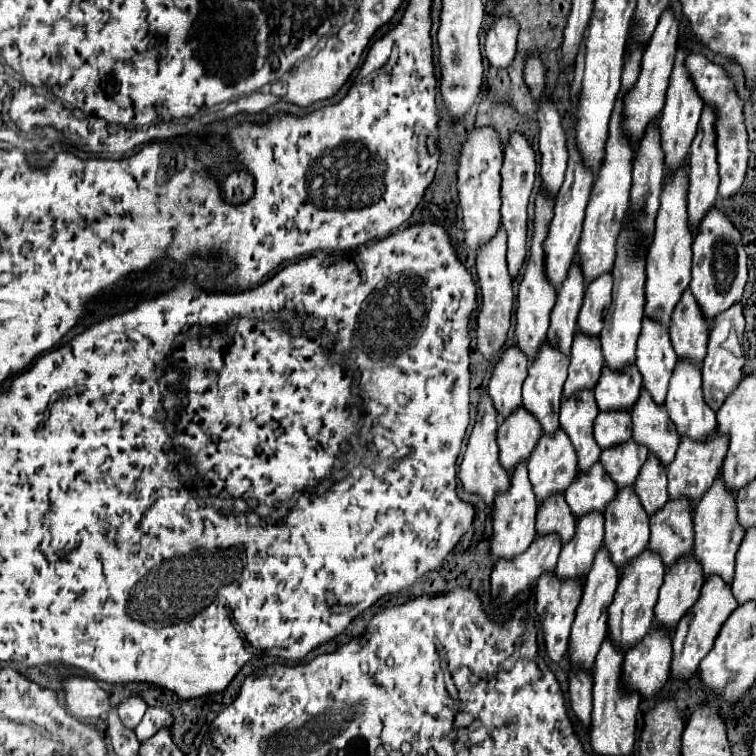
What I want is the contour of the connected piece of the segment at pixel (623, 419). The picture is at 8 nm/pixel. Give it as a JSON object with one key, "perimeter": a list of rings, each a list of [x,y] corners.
{"perimeter":[[[600,411],[594,421],[594,439],[600,449],[624,443],[632,437],[630,411]]]}

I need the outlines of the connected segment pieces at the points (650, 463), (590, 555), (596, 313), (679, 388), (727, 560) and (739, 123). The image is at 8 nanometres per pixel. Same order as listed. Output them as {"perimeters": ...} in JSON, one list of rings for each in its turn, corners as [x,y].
{"perimeters":[[[[648,455],[640,475],[634,483],[636,495],[640,497],[648,515],[654,515],[666,501],[668,501],[668,481],[666,481],[666,467],[660,465],[656,455]]],[[[590,511],[576,521],[574,537],[562,547],[556,573],[562,579],[584,577],[596,555],[596,549],[604,541],[604,515],[600,511]]],[[[612,273],[596,277],[584,295],[584,303],[578,315],[578,329],[588,335],[600,335],[604,327],[604,309],[612,301]]],[[[680,359],[672,371],[672,379],[668,385],[668,395],[664,405],[668,407],[670,419],[674,421],[680,435],[688,435],[692,439],[706,439],[716,429],[716,413],[706,405],[702,395],[702,371],[700,365],[688,363],[688,359]]],[[[716,477],[716,483],[704,493],[704,497],[694,507],[694,555],[704,567],[704,577],[716,573],[726,583],[732,583],[734,575],[734,555],[742,543],[742,537],[746,529],[738,523],[738,511],[736,511],[736,495],[726,489],[724,479]]],[[[692,53],[686,59],[686,67],[692,75],[692,81],[704,101],[710,101],[718,111],[718,125],[716,125],[716,147],[718,147],[718,165],[720,165],[720,187],[718,193],[722,197],[732,197],[736,191],[740,191],[742,181],[746,177],[746,163],[748,163],[748,133],[744,125],[744,113],[742,113],[742,99],[738,97],[734,81],[728,77],[722,65],[710,61],[702,53]]]]}

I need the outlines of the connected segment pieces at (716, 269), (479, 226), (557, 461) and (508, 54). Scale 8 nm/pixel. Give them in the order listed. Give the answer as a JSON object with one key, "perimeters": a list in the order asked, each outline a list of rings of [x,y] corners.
{"perimeters":[[[[712,207],[700,221],[694,235],[692,249],[694,249],[694,265],[692,265],[690,289],[696,301],[700,303],[706,315],[706,321],[712,325],[714,317],[720,311],[726,311],[732,303],[742,299],[742,291],[748,277],[748,255],[746,255],[740,231],[718,207]]],[[[474,127],[458,157],[458,195],[464,215],[466,247],[478,251],[492,239],[500,225],[500,167],[502,167],[502,143],[492,127]]],[[[562,427],[554,433],[542,433],[536,449],[528,457],[530,481],[538,501],[544,501],[554,493],[564,493],[576,479],[576,465],[576,451]]],[[[504,15],[500,17],[486,35],[486,57],[492,67],[504,69],[512,63],[516,55],[516,37],[518,37],[518,23]]]]}

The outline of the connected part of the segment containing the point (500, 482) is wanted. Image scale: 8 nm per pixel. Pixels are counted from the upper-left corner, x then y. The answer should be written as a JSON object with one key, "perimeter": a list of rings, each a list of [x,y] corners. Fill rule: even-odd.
{"perimeter":[[[482,391],[480,395],[480,403],[478,403],[478,415],[476,415],[476,423],[474,429],[468,437],[466,443],[466,451],[460,463],[460,481],[466,493],[476,493],[482,497],[482,501],[492,507],[494,505],[494,497],[500,491],[508,489],[510,483],[510,473],[500,465],[498,461],[498,445],[496,445],[496,427],[498,427],[498,413],[494,409],[494,403],[490,399],[490,395],[486,391]]]}

